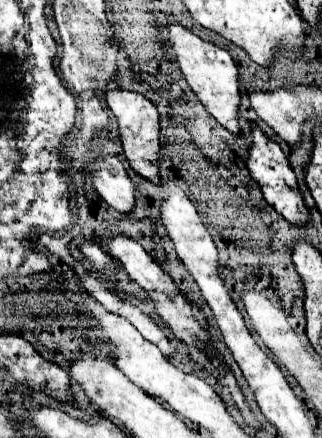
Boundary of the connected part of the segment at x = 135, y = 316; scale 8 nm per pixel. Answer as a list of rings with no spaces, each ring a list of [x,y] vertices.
[[[122,306],[120,308],[120,316],[122,318],[126,318],[148,342],[154,342],[160,350],[162,350],[162,354],[164,356],[172,356],[174,354],[174,348],[172,348],[172,342],[166,338],[166,334],[162,332],[162,328],[148,316],[148,314],[144,314],[140,308],[136,308],[136,306]]]

